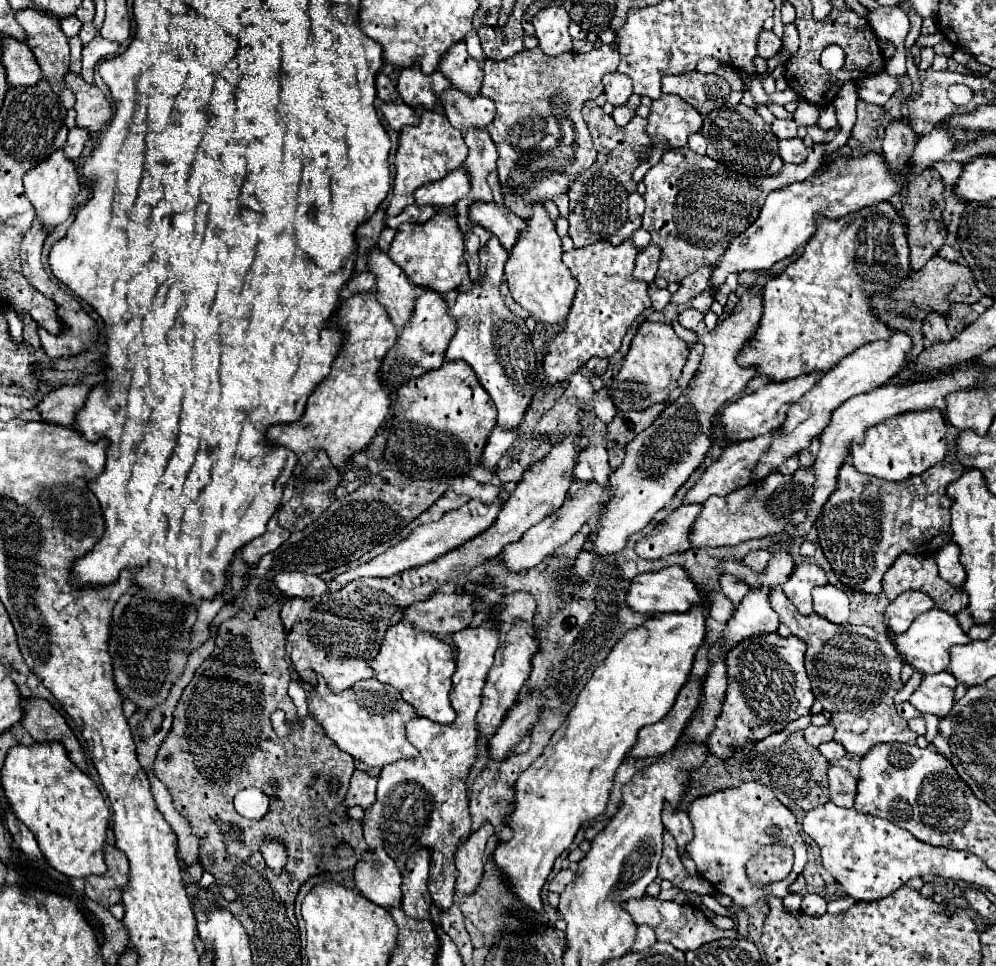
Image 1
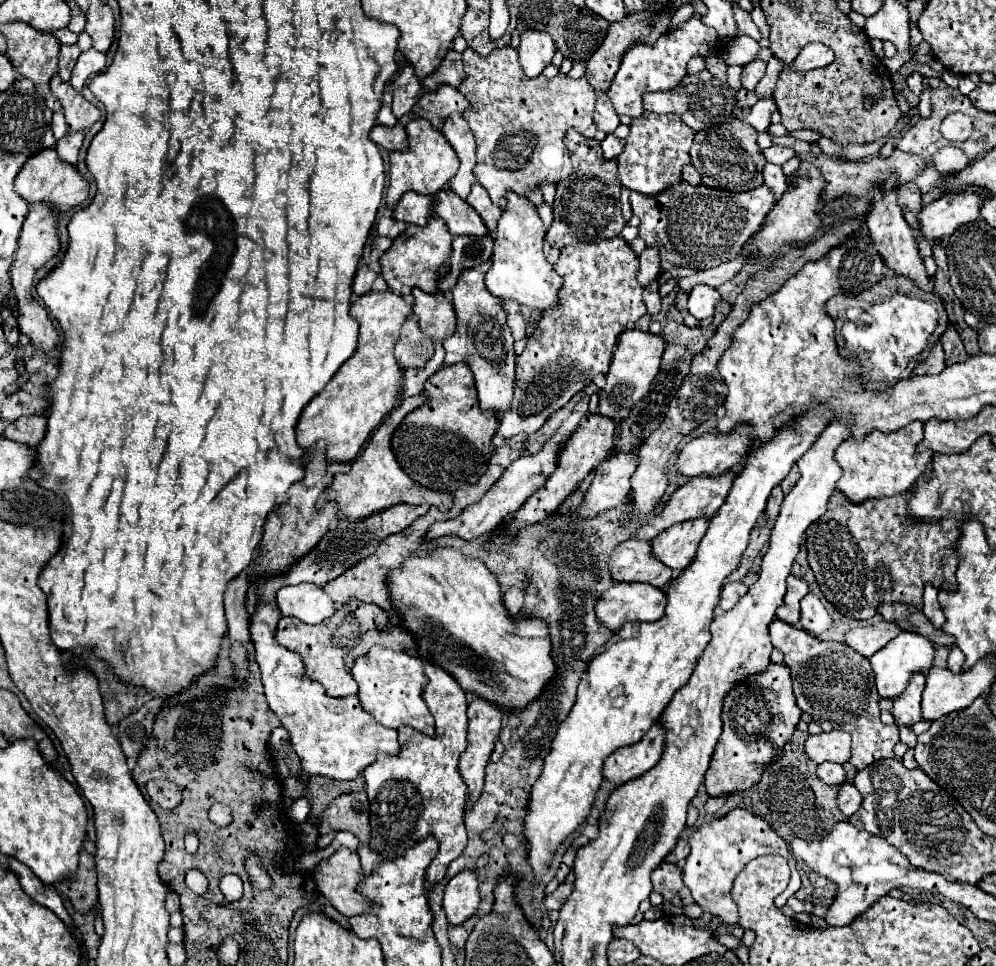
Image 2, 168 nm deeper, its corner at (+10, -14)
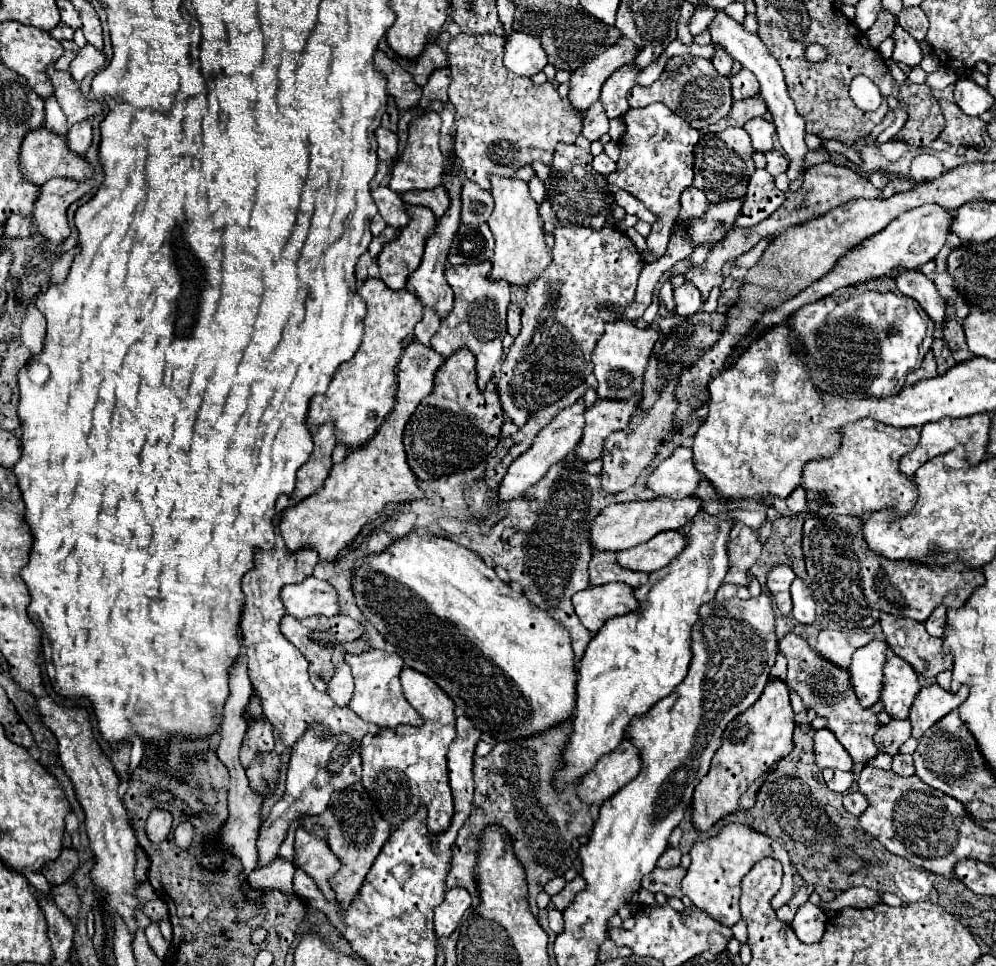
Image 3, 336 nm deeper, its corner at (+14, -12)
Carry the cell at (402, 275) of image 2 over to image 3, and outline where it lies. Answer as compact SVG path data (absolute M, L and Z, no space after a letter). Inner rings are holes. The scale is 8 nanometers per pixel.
M407 206L407 210L411 214L411 222L405 228L401 228L399 236L387 242L381 254L377 256L381 280L391 290L405 288L409 274L413 274L413 270L417 270L417 266L421 264L425 238L435 228L435 214L429 208ZM415 214L419 214L421 220L417 220Z

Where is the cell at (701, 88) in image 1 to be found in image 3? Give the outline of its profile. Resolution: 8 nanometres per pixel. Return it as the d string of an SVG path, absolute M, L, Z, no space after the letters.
M695 58L687 64L681 64L675 72L663 72L661 78L657 82L653 82L649 88L635 86L627 94L627 102L631 108L645 108L653 102L661 102L697 130L703 130L709 124L719 122L721 118L725 118L729 114L729 110L733 106L729 78L721 76L715 70L715 66L711 64L711 60L707 60L707 58Z

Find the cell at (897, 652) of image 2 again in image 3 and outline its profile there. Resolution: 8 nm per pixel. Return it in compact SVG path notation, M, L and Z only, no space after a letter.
M871 640L867 646L855 650L849 664L849 680L861 702L861 706L869 708L879 700L883 686L883 664L887 662L889 644Z

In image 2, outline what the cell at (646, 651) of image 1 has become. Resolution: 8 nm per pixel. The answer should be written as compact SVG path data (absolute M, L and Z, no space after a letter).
M829 412L801 416L801 420L793 420L793 424L773 432L769 442L755 446L747 454L745 466L737 474L725 504L711 518L693 564L669 582L665 590L665 616L657 622L621 626L613 636L615 640L609 640L601 648L605 652L589 662L577 688L577 700L557 730L551 752L543 760L541 776L533 784L525 808L527 860L535 878L545 876L561 842L587 820L603 782L605 758L621 746L639 742L663 714L673 694L687 684L697 658L711 640L709 624L713 622L713 608L719 602L725 578L737 568L747 548L749 532L763 514L773 486L791 472L793 464L813 446L827 424Z

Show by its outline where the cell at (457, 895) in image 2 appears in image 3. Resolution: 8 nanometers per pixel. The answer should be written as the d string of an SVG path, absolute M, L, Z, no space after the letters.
M451 888L445 894L445 900L441 906L435 908L433 924L435 924L435 934L441 936L451 936L455 928L459 926L463 914L471 906L471 896L463 888Z

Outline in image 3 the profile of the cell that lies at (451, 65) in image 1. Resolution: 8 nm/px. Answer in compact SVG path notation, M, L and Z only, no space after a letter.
M429 42L429 44L425 46L425 50L419 54L419 58L407 60L407 58L397 56L397 62L415 78L415 82L417 82L419 86L423 86L435 70L449 66L447 54L445 54L435 42Z

